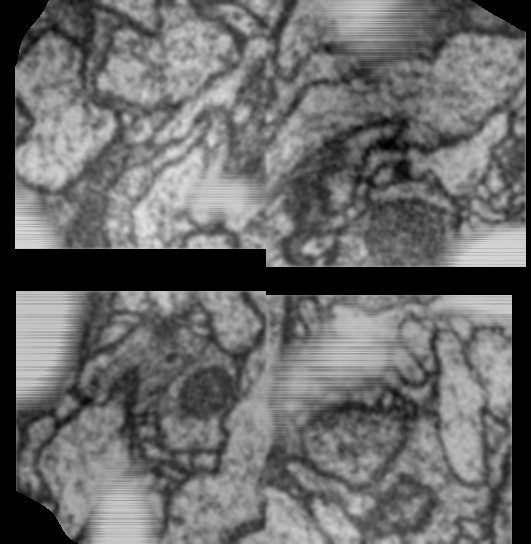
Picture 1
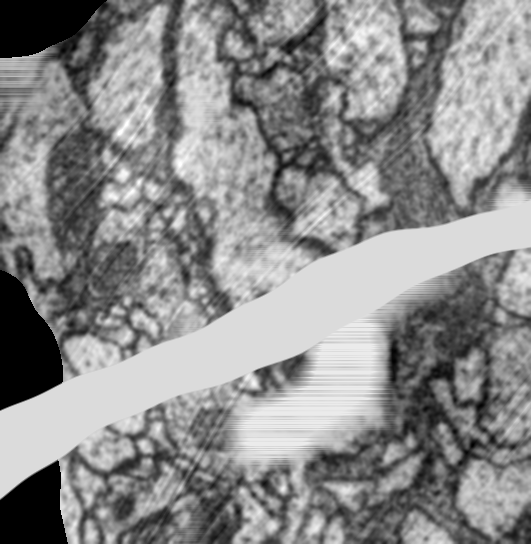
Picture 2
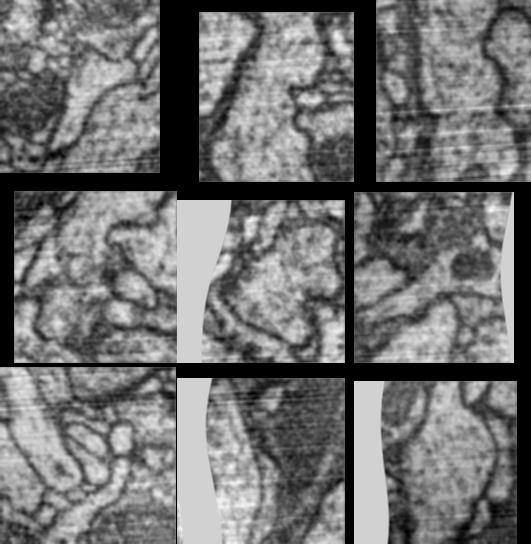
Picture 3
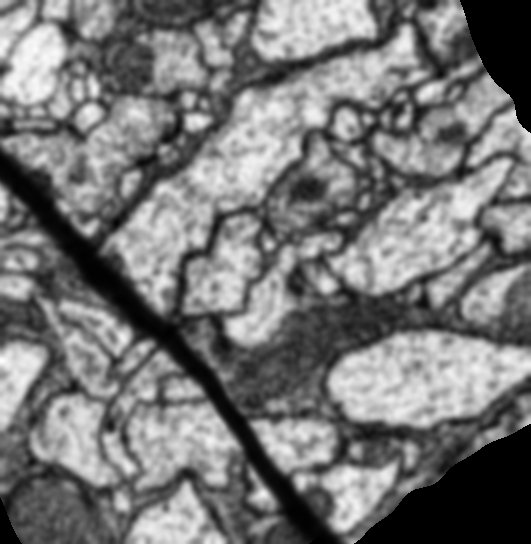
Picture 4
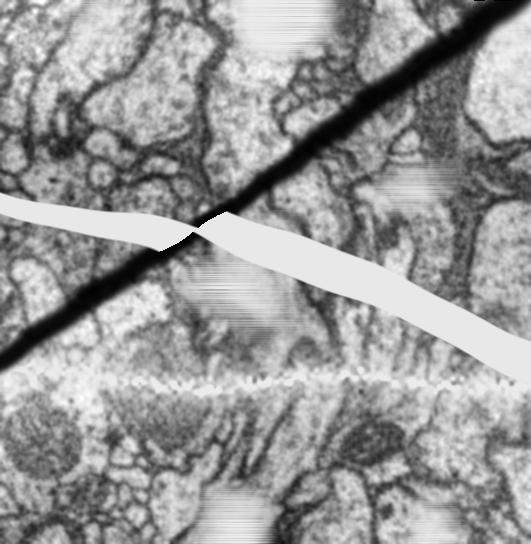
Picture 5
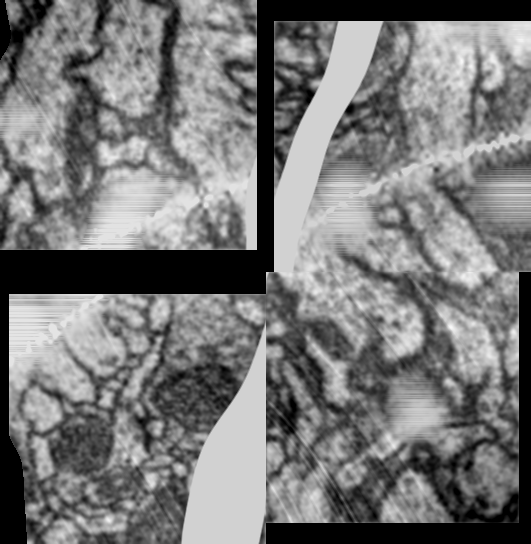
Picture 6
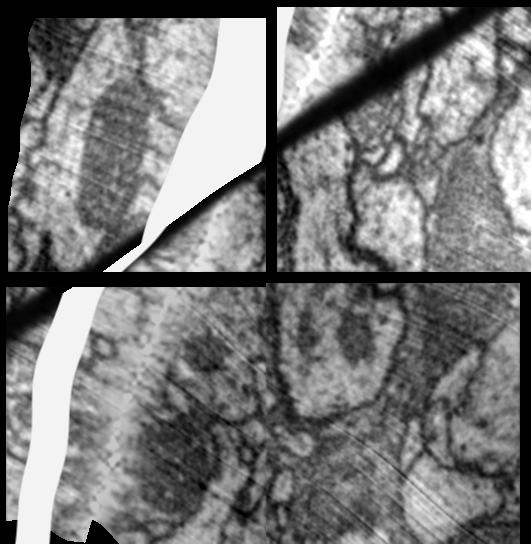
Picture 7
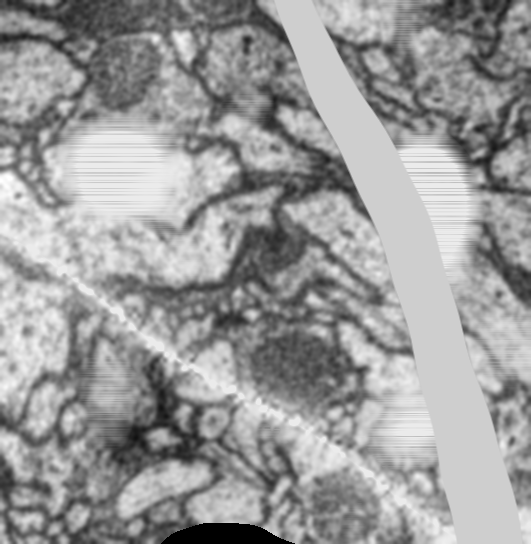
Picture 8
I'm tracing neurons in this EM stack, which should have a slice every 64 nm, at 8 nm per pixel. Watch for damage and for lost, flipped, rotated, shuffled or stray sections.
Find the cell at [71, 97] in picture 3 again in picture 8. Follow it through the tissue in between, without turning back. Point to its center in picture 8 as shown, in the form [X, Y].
[396, 377]

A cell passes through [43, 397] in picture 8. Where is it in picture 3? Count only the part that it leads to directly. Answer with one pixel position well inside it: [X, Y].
[129, 284]

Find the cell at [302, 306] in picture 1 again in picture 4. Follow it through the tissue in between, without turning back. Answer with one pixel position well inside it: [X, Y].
[130, 181]

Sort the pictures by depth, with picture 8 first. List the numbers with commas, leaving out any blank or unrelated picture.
8, 5, 1, 3, 6, 4, 2, 7

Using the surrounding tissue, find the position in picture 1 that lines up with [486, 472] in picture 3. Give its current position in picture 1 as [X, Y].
[53, 435]

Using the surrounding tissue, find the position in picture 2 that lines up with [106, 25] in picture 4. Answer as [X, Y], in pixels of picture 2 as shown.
[74, 284]

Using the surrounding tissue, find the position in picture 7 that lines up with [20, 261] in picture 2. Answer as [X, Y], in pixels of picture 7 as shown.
[45, 223]

